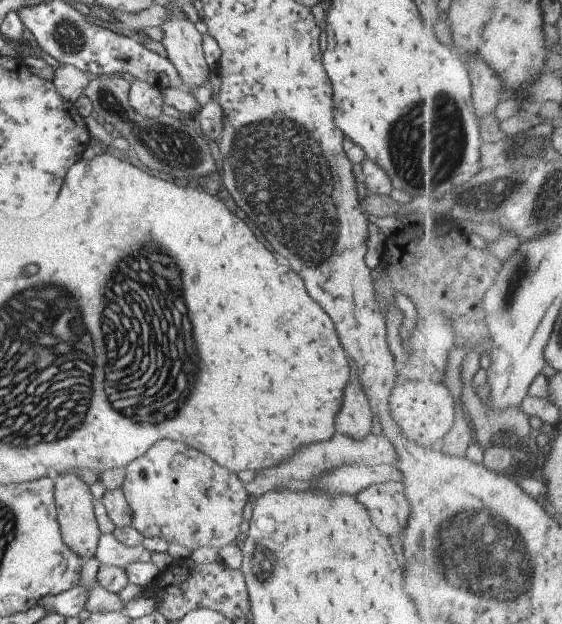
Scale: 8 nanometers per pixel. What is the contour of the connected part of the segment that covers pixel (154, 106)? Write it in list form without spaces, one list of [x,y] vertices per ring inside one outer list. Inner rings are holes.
[[[130,80],[129,100],[132,108],[147,118],[157,118],[162,114],[162,107],[166,102],[162,98],[162,92],[144,82],[144,80]]]

